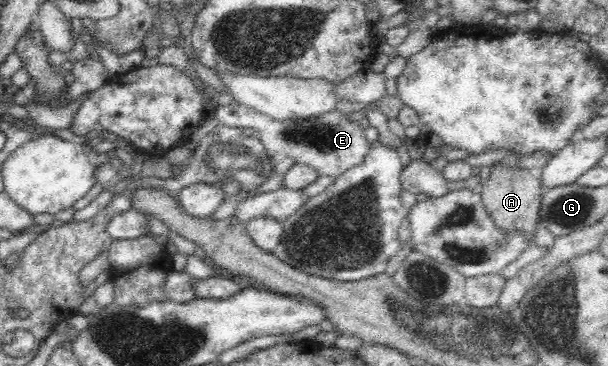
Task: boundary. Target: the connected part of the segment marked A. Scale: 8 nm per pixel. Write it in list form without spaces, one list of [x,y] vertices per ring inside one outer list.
[[[504,158],[494,162],[490,169],[484,170],[481,185],[481,199],[485,209],[489,212],[494,224],[505,230],[519,230],[526,236],[534,237],[536,222],[538,222],[538,210],[540,210],[540,186],[537,172],[527,168],[517,167],[505,162]]]

